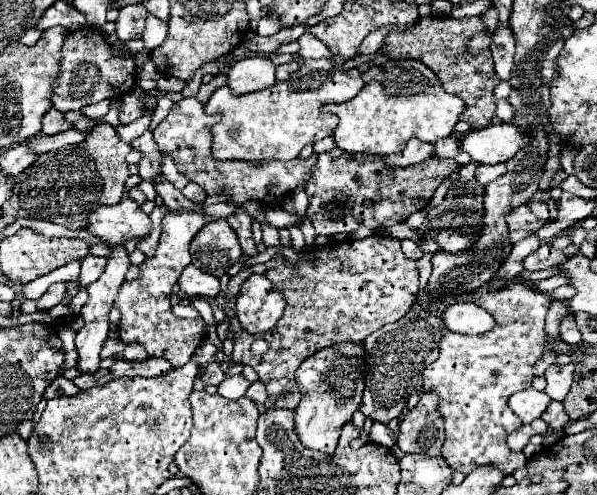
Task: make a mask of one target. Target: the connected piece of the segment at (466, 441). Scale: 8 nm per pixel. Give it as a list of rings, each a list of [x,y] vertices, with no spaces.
[[[509,282],[507,286],[499,290],[491,290],[487,294],[481,294],[475,304],[491,312],[495,318],[493,330],[474,336],[467,336],[451,331],[446,331],[439,340],[439,358],[429,364],[421,378],[423,378],[423,392],[437,392],[439,406],[445,420],[445,448],[443,458],[453,468],[463,472],[465,476],[479,466],[493,466],[503,470],[505,474],[511,474],[517,468],[523,468],[527,464],[527,458],[523,452],[513,452],[507,448],[507,436],[521,426],[521,420],[513,414],[509,408],[509,396],[517,392],[517,384],[521,384],[521,390],[531,388],[533,382],[533,366],[547,350],[547,332],[541,326],[541,316],[549,310],[551,296],[545,292],[537,292],[531,286],[525,286],[523,282]]]

